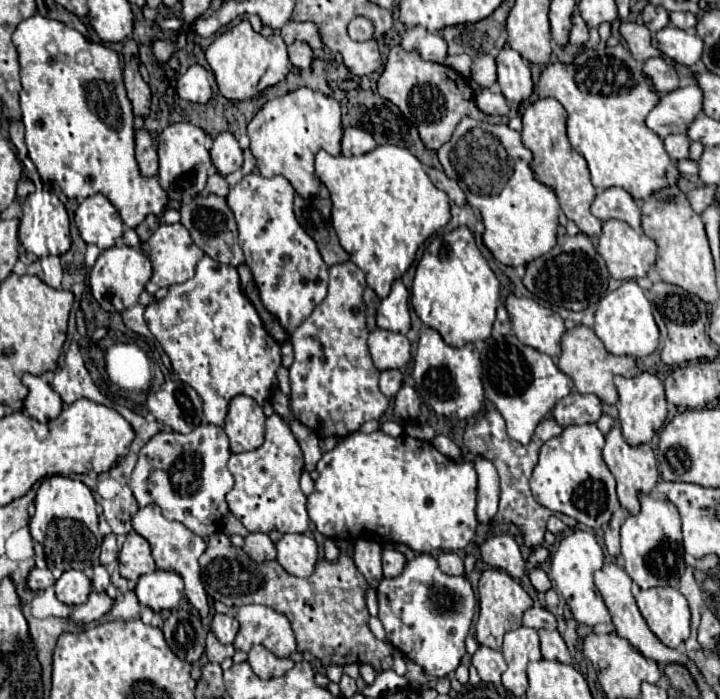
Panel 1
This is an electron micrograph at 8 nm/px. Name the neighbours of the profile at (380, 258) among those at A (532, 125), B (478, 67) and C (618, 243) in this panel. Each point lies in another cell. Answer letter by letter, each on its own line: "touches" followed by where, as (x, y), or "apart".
A: apart
B: apart
C: apart

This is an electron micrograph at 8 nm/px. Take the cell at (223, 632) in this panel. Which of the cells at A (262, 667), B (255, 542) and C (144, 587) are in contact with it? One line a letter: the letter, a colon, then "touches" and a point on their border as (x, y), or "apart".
A: apart
B: apart
C: apart

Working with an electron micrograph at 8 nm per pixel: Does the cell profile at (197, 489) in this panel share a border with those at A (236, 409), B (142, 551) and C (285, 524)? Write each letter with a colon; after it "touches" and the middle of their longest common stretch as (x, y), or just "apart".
A: touches (228, 439)
B: apart
C: touches (232, 485)

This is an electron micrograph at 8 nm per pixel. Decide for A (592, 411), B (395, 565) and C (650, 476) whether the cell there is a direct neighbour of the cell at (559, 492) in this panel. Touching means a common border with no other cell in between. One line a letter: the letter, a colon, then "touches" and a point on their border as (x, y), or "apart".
A: touches (579, 424)
B: apart
C: touches (610, 472)

